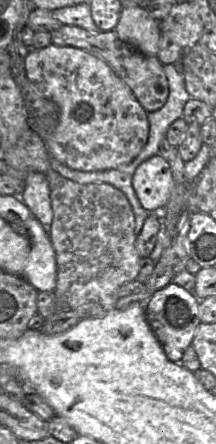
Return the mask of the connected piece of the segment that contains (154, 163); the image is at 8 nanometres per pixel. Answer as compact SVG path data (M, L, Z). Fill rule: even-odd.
M159 154L145 160L135 170L132 186L142 207L149 213L159 213L174 186L170 164Z

